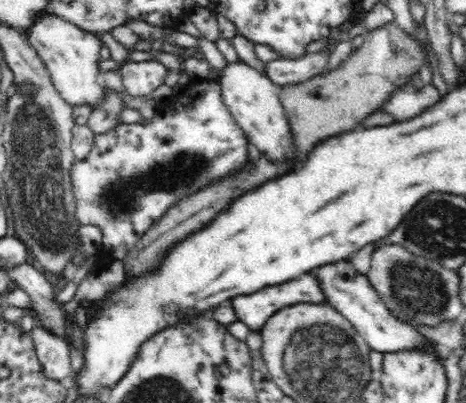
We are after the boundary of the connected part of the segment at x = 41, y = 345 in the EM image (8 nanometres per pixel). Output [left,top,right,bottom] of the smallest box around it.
[30,327,73,383]

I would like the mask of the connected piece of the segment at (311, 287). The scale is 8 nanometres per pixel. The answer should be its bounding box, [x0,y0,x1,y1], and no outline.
[231,273,326,331]

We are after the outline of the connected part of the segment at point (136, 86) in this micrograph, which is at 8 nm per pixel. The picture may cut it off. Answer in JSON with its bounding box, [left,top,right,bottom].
[121,59,168,96]

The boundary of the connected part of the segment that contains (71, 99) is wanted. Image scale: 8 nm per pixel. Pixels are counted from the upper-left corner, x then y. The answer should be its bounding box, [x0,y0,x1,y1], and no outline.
[25,11,106,110]

